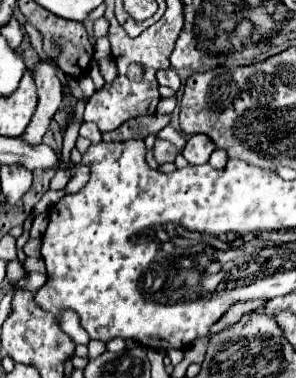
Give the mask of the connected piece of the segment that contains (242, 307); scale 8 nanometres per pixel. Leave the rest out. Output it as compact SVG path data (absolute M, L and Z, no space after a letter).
M254 300L254 302L240 302L240 304L234 304L214 326L212 326L212 330L210 330L210 334L212 332L218 332L220 328L226 328L228 324L232 324L232 322L236 322L242 314L246 314L246 312L252 312L252 310L256 310L256 308L260 308L260 304L264 304L262 300Z

